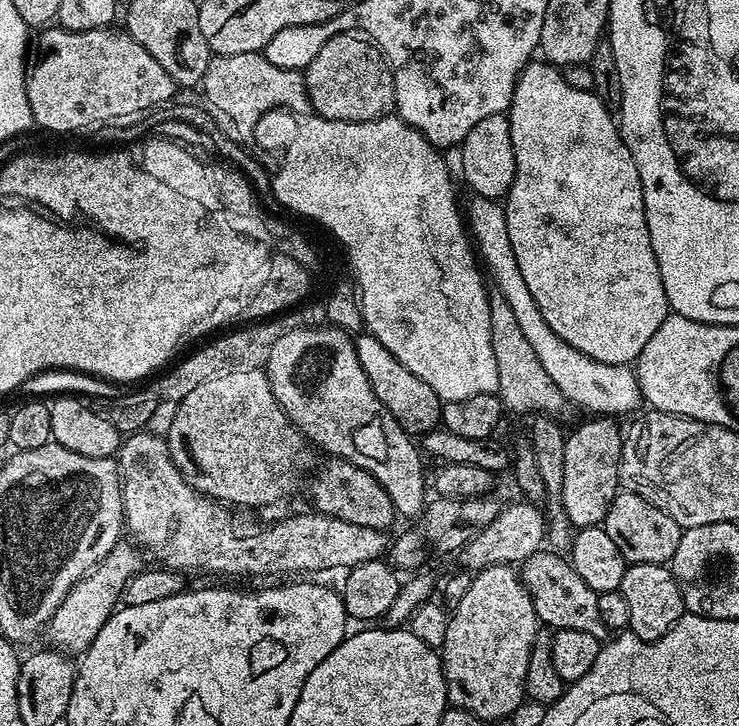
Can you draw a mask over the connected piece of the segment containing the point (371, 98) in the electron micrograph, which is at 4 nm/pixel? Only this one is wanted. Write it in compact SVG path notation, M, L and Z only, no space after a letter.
M341 34L330 38L314 54L314 62L303 69L302 75L312 112L324 120L361 124L393 115L396 91L388 57L363 35Z

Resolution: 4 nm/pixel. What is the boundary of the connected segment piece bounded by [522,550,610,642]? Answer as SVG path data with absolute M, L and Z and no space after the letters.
M551 550L536 551L523 561L522 579L532 599L536 617L543 625L545 623L555 631L581 630L582 633L594 635L601 642L609 637L610 630L598 613L598 593L590 590L590 586L586 586L582 578L578 578L571 563L563 555L557 555Z

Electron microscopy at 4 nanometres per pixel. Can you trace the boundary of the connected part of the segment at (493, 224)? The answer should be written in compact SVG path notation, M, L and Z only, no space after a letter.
M473 195L472 201L466 204L466 222L476 241L479 255L486 260L485 267L492 271L495 287L506 294L506 302L514 309L518 323L522 325L522 334L534 346L534 354L538 354L538 362L542 362L542 370L554 378L554 386L562 390L562 394L573 405L589 408L592 414L616 414L612 412L632 412L642 404L640 383L636 381L636 373L627 364L607 364L598 362L562 342L554 330L542 318L542 310L534 302L530 290L522 278L522 270L518 270L518 261L514 259L514 250L510 247L510 233L506 231L506 214L500 200L491 200L485 196Z

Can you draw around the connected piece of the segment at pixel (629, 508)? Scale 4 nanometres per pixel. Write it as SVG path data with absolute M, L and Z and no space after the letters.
M617 491L614 502L610 502L610 510L606 514L603 525L606 534L614 541L614 546L622 550L622 558L628 564L663 564L667 565L678 550L682 529L670 514L658 510L646 498L633 492Z

